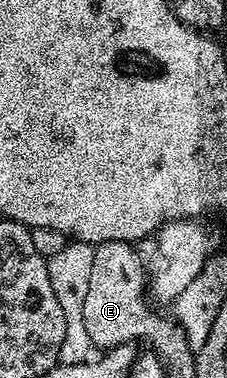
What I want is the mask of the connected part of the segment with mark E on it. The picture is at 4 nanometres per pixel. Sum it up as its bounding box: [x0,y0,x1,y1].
[83,241,147,351]

